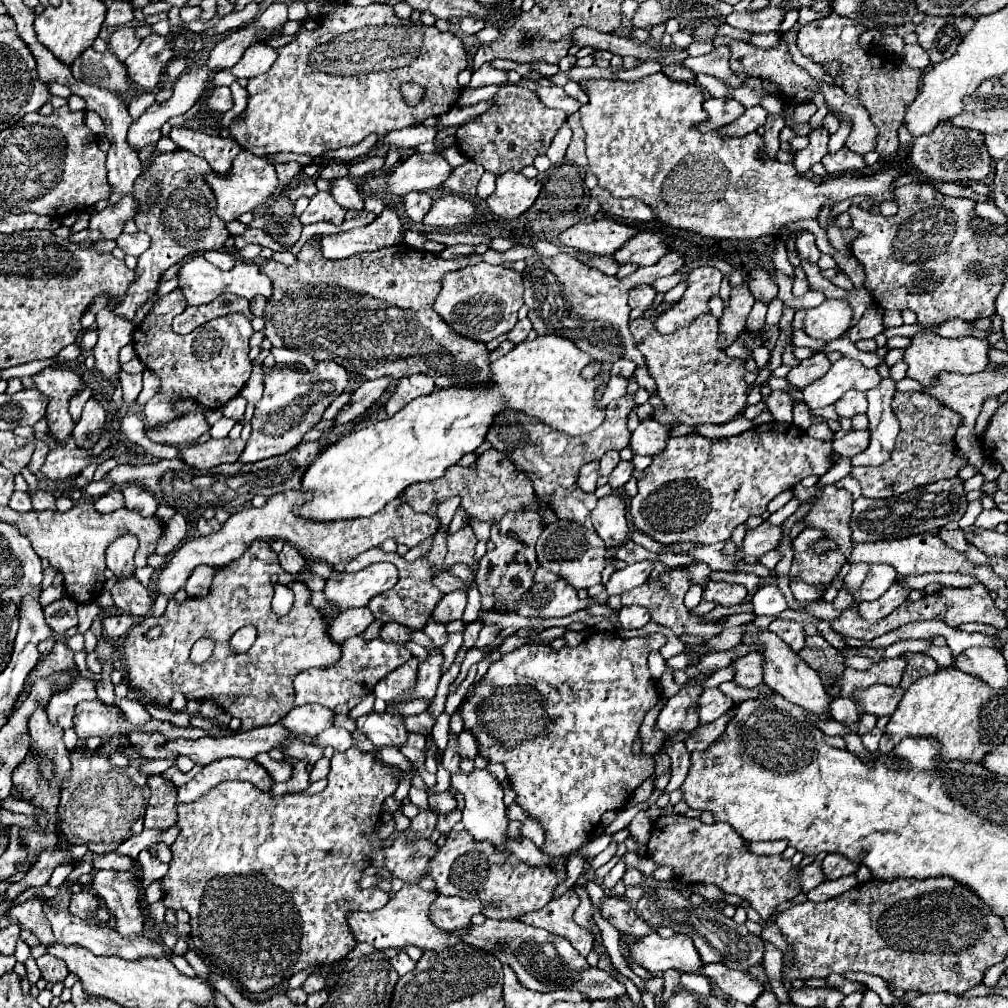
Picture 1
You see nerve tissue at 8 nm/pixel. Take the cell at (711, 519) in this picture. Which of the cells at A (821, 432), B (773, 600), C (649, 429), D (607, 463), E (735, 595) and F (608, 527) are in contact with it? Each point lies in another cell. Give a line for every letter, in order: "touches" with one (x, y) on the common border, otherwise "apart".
A: touches (817, 439)
B: apart
C: touches (665, 448)
D: apart
E: apart
F: touches (628, 519)

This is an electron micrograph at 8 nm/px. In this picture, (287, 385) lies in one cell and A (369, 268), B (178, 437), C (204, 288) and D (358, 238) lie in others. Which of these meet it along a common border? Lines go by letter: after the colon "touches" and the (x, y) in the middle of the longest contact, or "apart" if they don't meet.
A: touches (336, 363)
B: apart
C: apart
D: apart

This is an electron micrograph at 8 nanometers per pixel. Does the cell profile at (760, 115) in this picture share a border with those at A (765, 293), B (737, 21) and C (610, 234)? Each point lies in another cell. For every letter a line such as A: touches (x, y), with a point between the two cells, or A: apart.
A: apart
B: apart
C: apart

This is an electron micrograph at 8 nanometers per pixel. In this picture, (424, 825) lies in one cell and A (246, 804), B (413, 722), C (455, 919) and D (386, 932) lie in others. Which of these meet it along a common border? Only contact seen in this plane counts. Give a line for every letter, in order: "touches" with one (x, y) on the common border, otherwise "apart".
A: touches (417, 838)
B: apart
C: apart
D: apart

